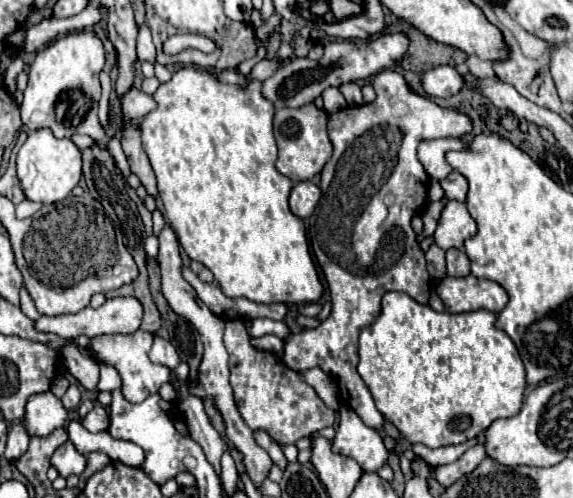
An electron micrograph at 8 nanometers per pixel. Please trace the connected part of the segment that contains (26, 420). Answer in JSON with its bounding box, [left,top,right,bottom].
[21,390,67,438]

